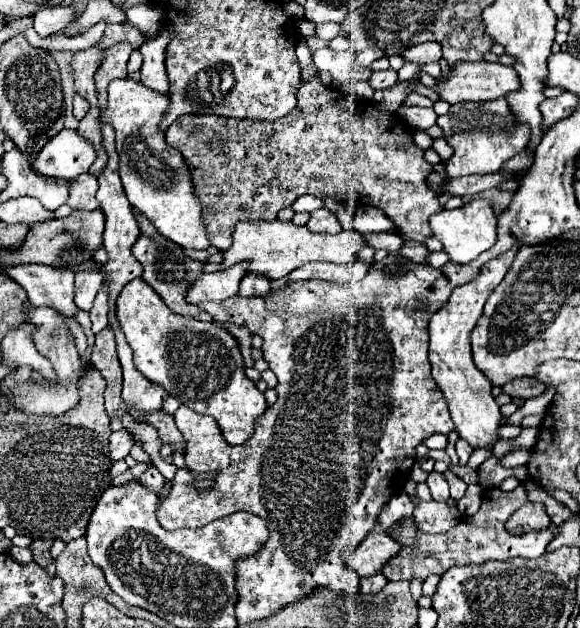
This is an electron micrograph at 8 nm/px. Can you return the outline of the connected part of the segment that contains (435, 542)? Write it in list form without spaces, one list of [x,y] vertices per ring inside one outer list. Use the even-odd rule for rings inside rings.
[[[518,485],[514,491],[506,493],[500,489],[490,489],[488,499],[482,501],[480,511],[474,517],[462,517],[458,525],[454,525],[450,531],[442,535],[424,535],[418,533],[418,545],[416,547],[404,547],[396,557],[392,557],[382,573],[388,581],[412,581],[416,577],[426,579],[428,575],[444,575],[454,565],[470,565],[470,563],[484,563],[490,559],[512,559],[512,557],[526,557],[536,559],[546,553],[548,543],[558,535],[558,527],[550,525],[544,531],[528,533],[528,535],[510,535],[504,527],[508,517],[520,509],[520,505],[528,503],[528,489],[526,485]]]

